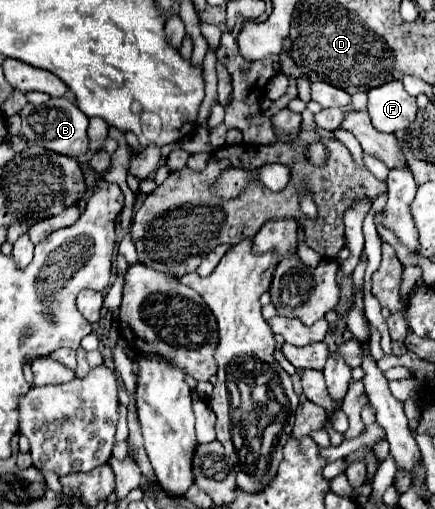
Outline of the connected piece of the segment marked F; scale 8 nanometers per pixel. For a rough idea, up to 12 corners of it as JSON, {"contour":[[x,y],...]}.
{"contour":[[394,80],[368,90],[380,132],[404,130],[416,98]]}

